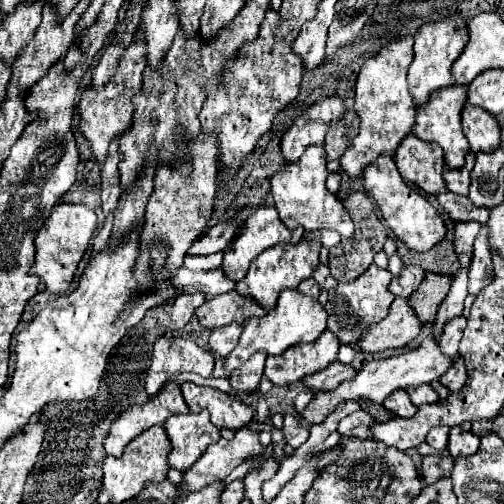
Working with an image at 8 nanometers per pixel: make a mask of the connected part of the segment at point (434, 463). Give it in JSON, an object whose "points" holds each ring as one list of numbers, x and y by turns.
{"points":[[424,456,422,460,422,476,428,484,434,484,442,478,450,478,454,466,452,456]]}

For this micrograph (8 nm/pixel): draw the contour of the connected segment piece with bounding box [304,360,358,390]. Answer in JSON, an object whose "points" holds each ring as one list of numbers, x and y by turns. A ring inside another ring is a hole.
{"points":[[334,360,332,364,328,364,324,370,314,372,310,376,306,376,306,386,312,390,332,390,336,388,340,382,344,380,352,380,356,376,358,370,354,370,350,364,342,364,338,360]]}

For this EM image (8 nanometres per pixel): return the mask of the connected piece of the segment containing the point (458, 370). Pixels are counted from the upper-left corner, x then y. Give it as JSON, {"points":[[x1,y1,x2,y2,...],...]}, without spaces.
{"points":[[456,358,454,364,448,368,448,372,440,378,440,382,450,388,452,392,458,392,464,384,466,384,466,366,464,366,464,360,462,358]]}

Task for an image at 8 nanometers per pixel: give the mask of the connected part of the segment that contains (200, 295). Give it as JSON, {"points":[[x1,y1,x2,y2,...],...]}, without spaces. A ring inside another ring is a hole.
{"points":[[194,292,194,294,180,294,176,300,174,300,174,306,172,306,172,320,168,324,168,330,174,330,174,328,182,328,194,314,194,310,198,306,202,306,206,300,206,294,204,292]]}

